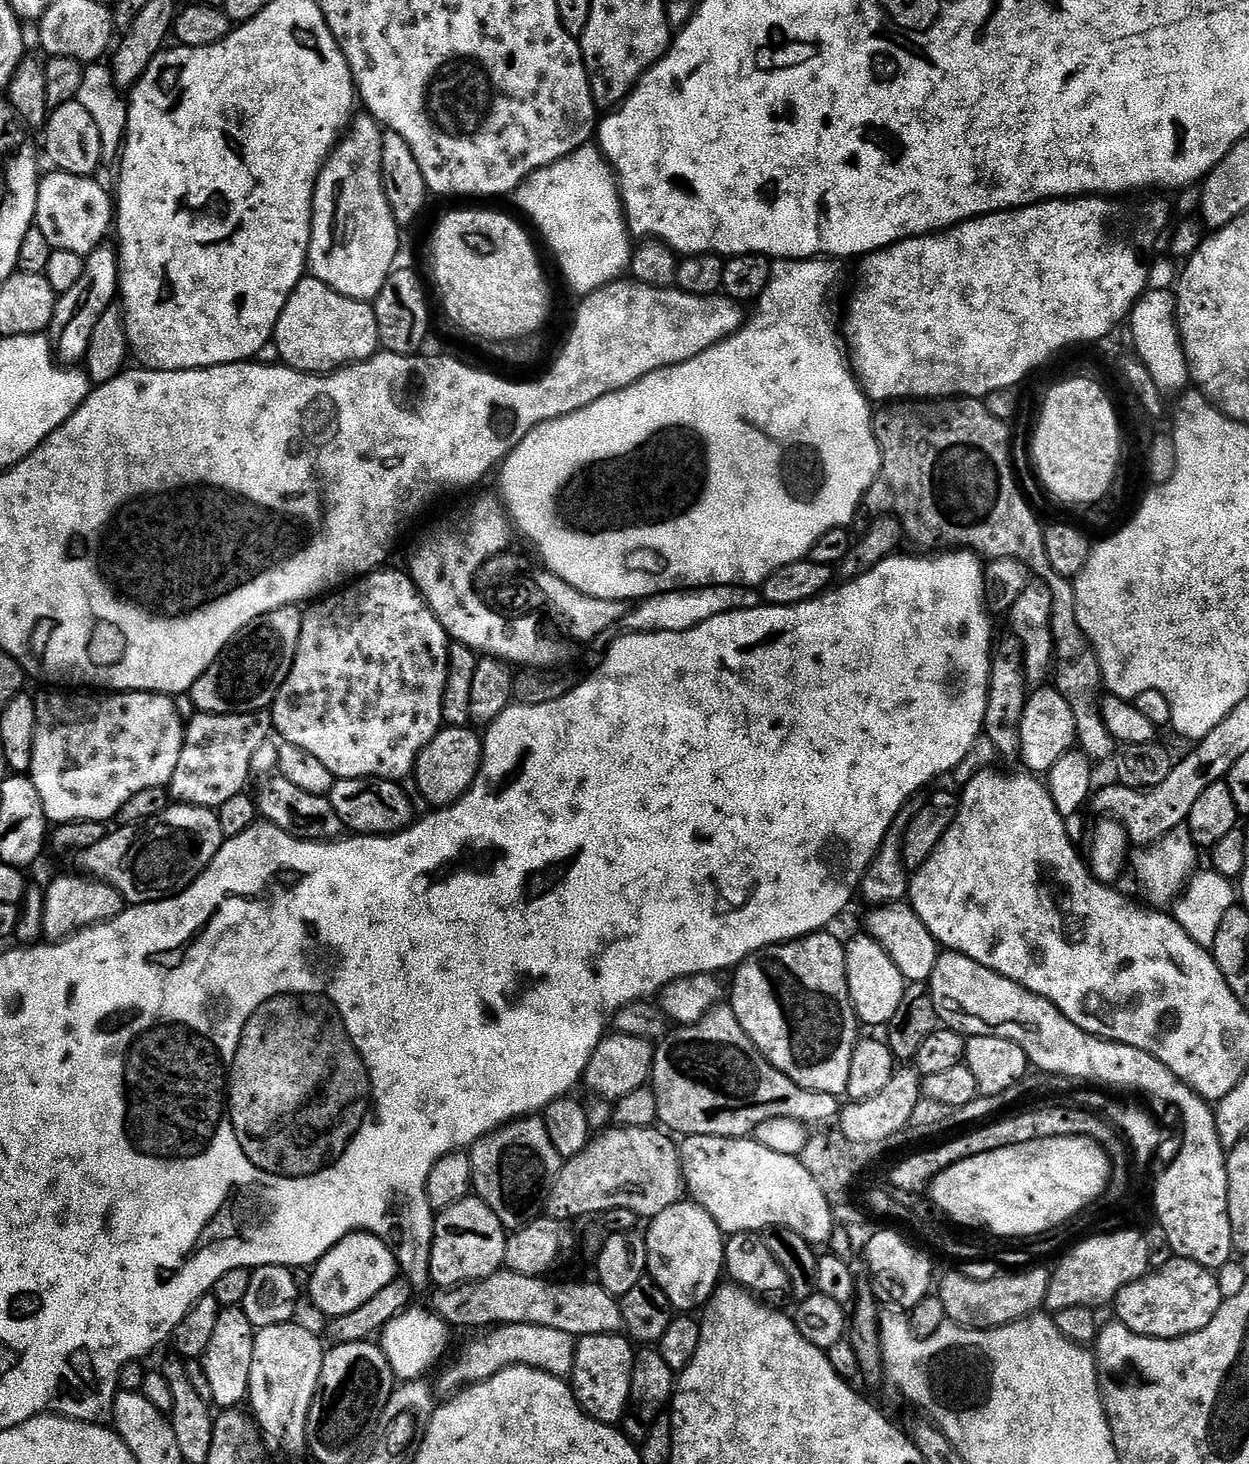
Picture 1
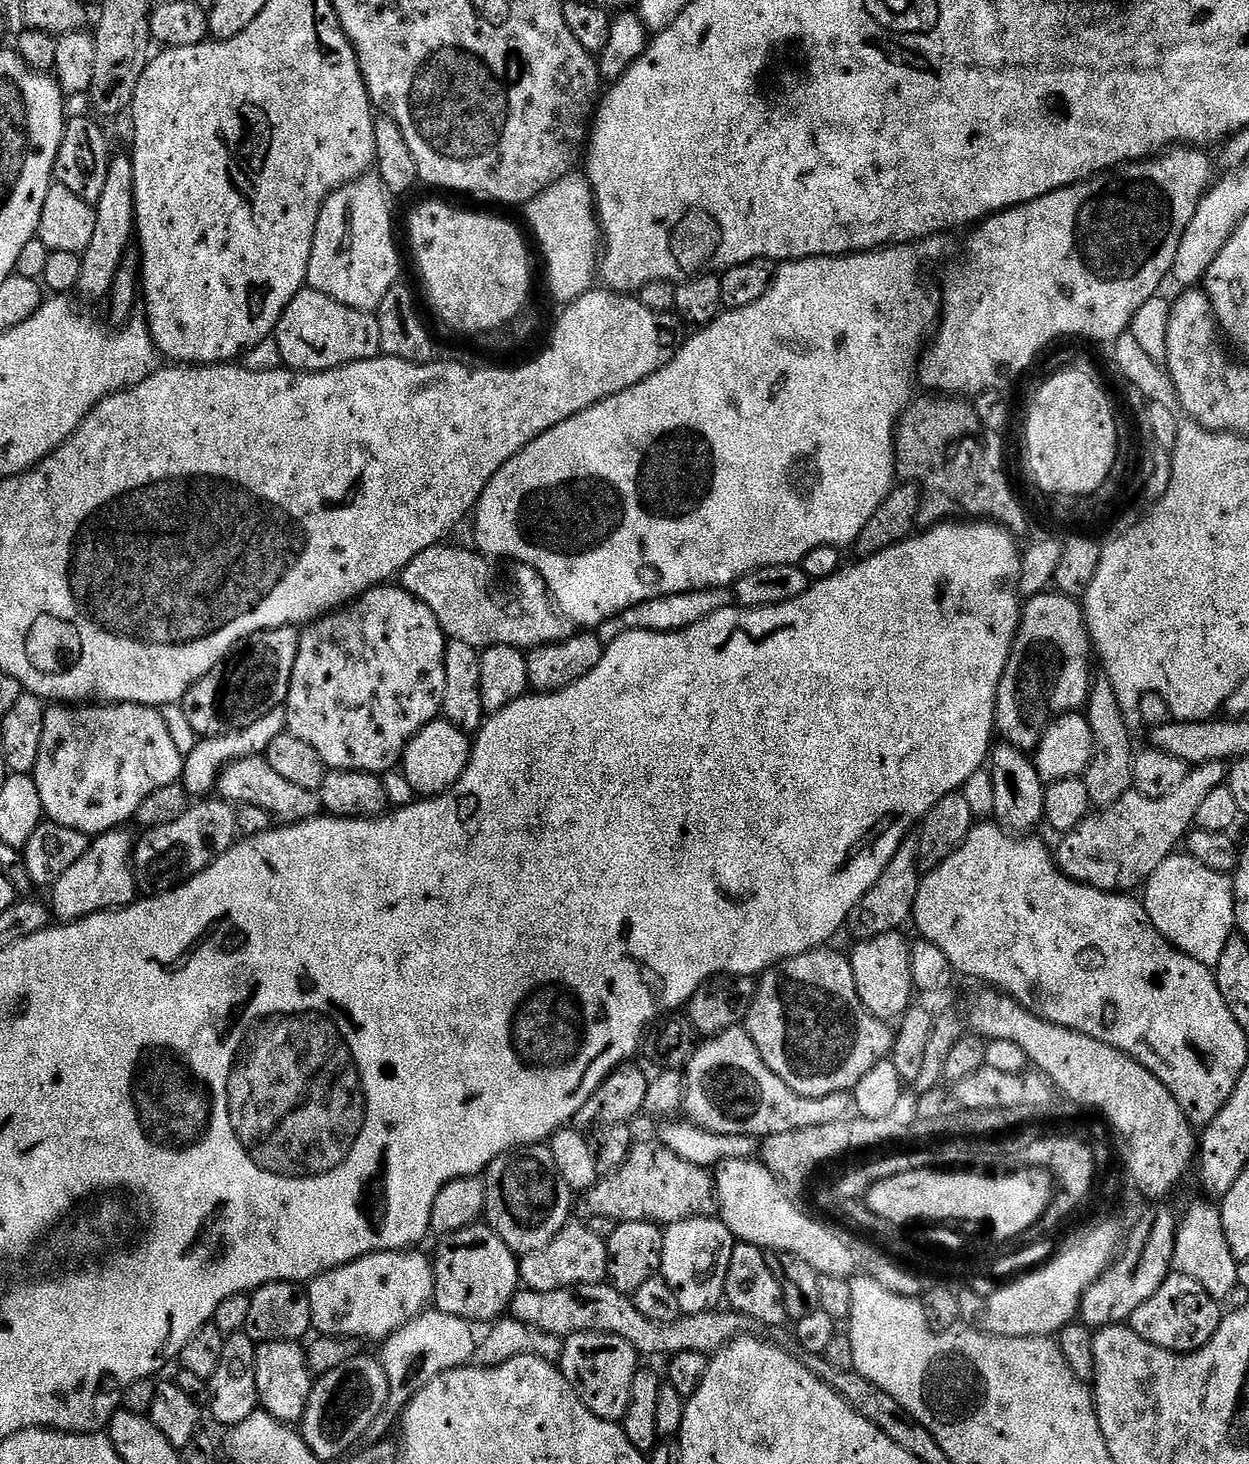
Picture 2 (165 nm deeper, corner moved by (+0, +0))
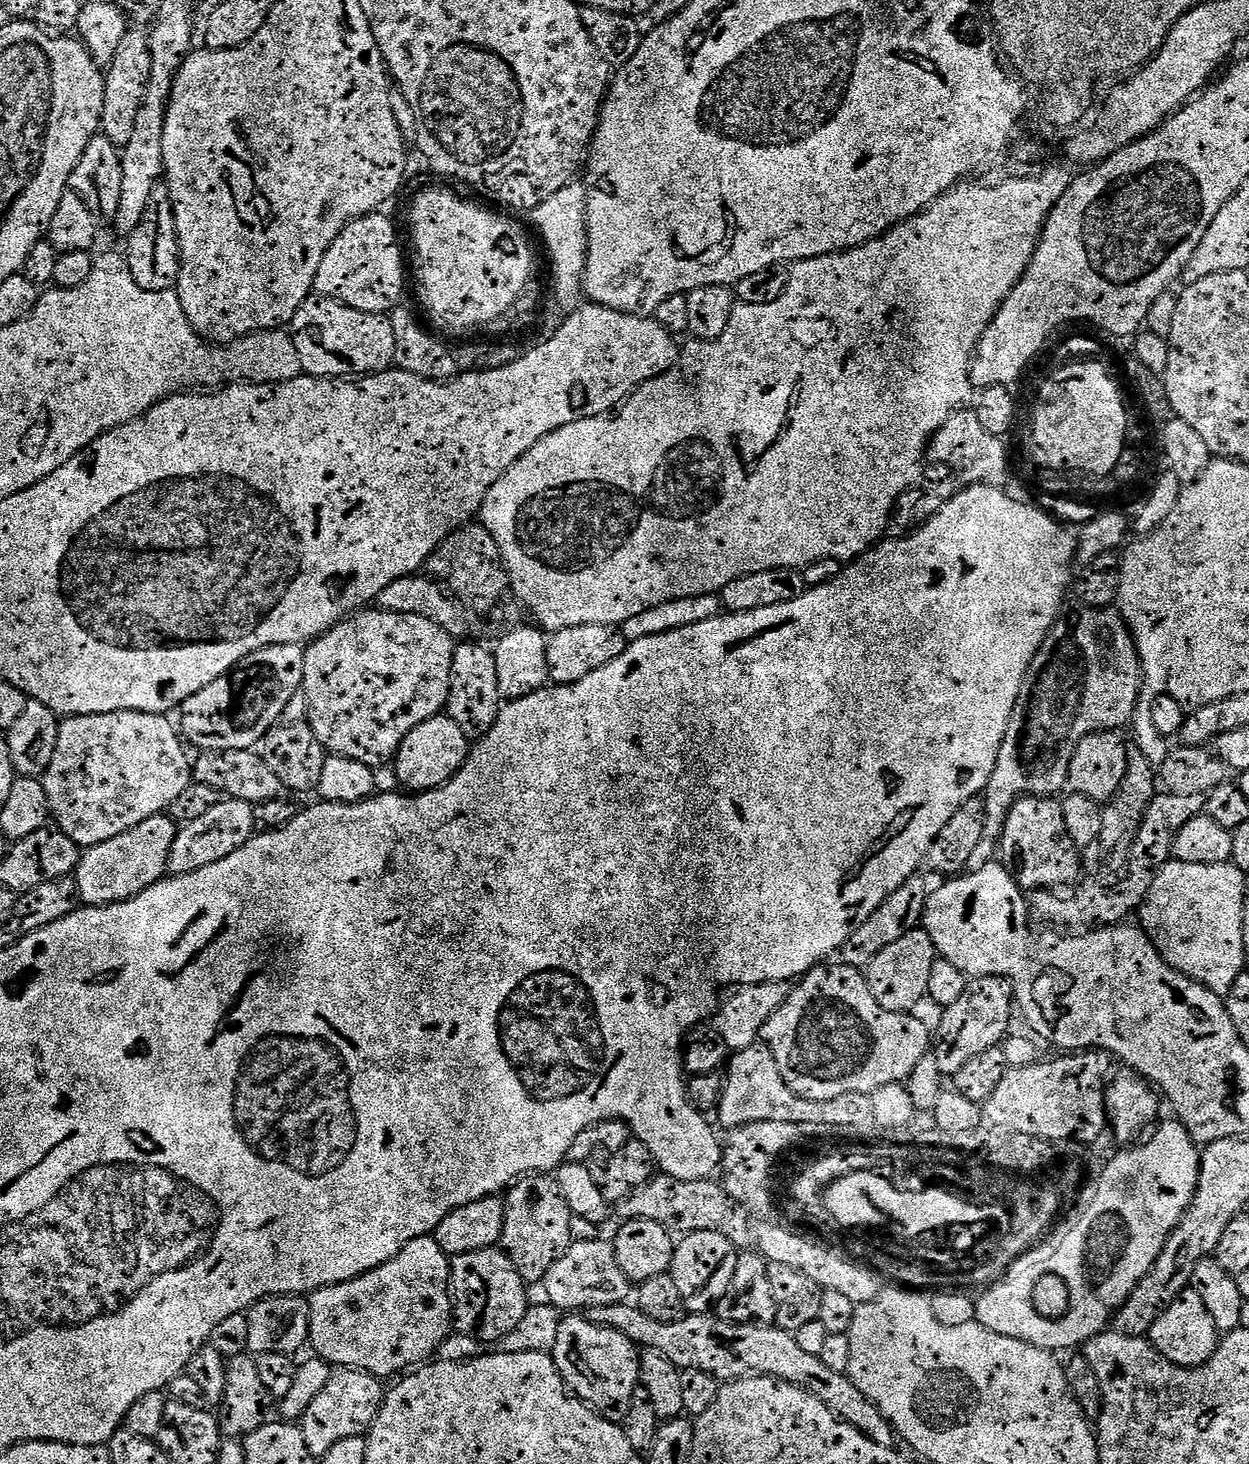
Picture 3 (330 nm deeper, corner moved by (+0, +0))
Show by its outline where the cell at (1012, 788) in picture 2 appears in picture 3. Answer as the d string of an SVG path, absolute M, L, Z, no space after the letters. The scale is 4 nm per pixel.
M1022 796L1002 821L1000 852L1009 860L1007 863L1014 869L1014 879L1021 889L1056 888L1070 883L1076 868L1078 872L1077 857L1075 860L1068 856L1062 808L1056 802L1052 798Z

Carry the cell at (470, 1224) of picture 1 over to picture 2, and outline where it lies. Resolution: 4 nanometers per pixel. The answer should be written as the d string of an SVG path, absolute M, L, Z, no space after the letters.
M480 1222L452 1232L439 1243L434 1255L434 1308L469 1322L499 1321L509 1311L510 1301L521 1287L517 1253L508 1248L496 1232Z

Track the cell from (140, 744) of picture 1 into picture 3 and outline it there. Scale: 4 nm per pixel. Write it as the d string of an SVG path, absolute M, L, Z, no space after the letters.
M111 712L61 719L56 729L54 754L42 777L48 810L51 819L56 819L55 827L87 850L110 838L118 838L118 834L138 826L138 822L146 822L146 818L167 813L174 798L190 783L190 760L184 757L183 750L173 721L164 714Z

